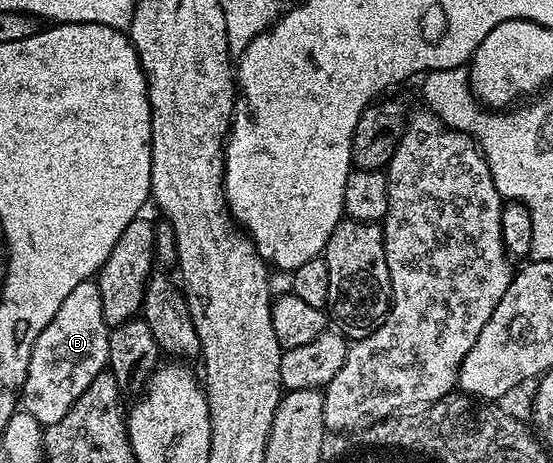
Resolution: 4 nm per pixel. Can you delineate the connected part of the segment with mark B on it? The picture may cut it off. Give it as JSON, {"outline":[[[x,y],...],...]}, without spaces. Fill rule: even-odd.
{"outline":[[[88,280],[77,284],[65,304],[57,308],[57,316],[45,324],[45,332],[37,336],[33,352],[29,356],[29,372],[21,391],[21,406],[26,414],[39,421],[46,428],[57,424],[73,404],[93,384],[97,375],[108,369],[109,327],[101,312],[101,292],[99,283]]]}

